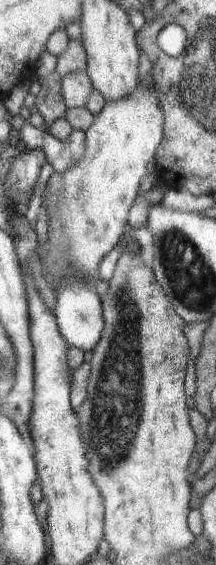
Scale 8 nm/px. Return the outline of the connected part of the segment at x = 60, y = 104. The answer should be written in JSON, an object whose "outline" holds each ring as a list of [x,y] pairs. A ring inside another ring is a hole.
{"outline":[[[58,70],[41,80],[39,77],[36,79],[40,83],[40,91],[36,96],[35,105],[45,120],[45,132],[49,131],[57,119],[65,118],[66,115],[67,107],[62,97],[62,79]]]}

